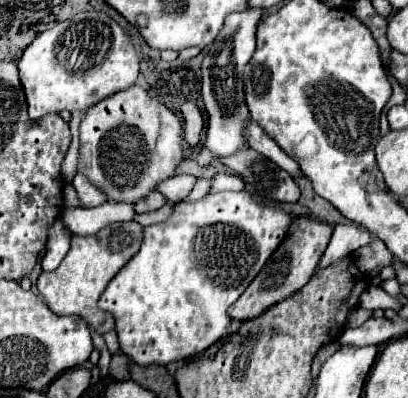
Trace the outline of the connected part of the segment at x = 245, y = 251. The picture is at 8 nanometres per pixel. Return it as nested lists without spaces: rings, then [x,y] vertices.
[[[242,190],[216,192],[196,202],[182,202],[174,208],[170,218],[144,228],[140,252],[110,280],[98,302],[102,310],[112,312],[116,318],[122,352],[140,366],[166,366],[170,362],[192,358],[224,338],[232,324],[228,308],[262,270],[268,256],[286,236],[290,222],[290,214],[278,208],[262,206],[246,190]]]

